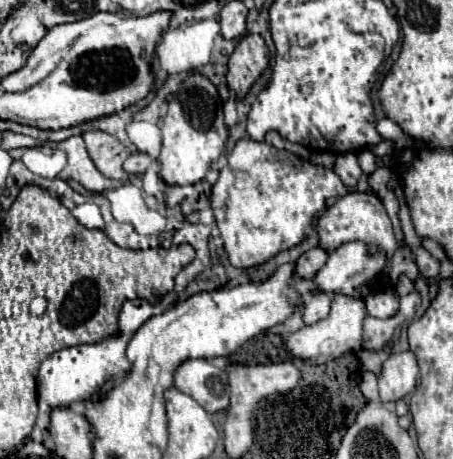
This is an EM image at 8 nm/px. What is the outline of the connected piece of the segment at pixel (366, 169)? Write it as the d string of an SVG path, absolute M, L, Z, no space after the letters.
M361 151L357 155L357 159L359 159L359 165L361 165L363 173L369 175L369 173L373 173L377 169L377 155L373 155L371 151Z

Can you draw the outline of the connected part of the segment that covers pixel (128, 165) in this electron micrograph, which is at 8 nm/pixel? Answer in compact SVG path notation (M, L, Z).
M131 153L123 165L123 169L131 175L141 175L145 173L145 169L153 163L153 159L147 153Z

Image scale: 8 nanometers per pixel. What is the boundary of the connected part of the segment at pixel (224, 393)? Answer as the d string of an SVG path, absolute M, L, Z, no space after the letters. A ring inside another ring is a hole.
M187 359L175 369L173 385L193 397L209 413L227 409L229 405L229 383L227 373L207 359Z

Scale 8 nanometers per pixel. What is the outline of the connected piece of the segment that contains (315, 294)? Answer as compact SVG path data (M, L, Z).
M301 280L295 284L295 289L301 293L304 301L303 319L307 325L317 323L319 319L329 315L331 297L316 289L314 280Z

